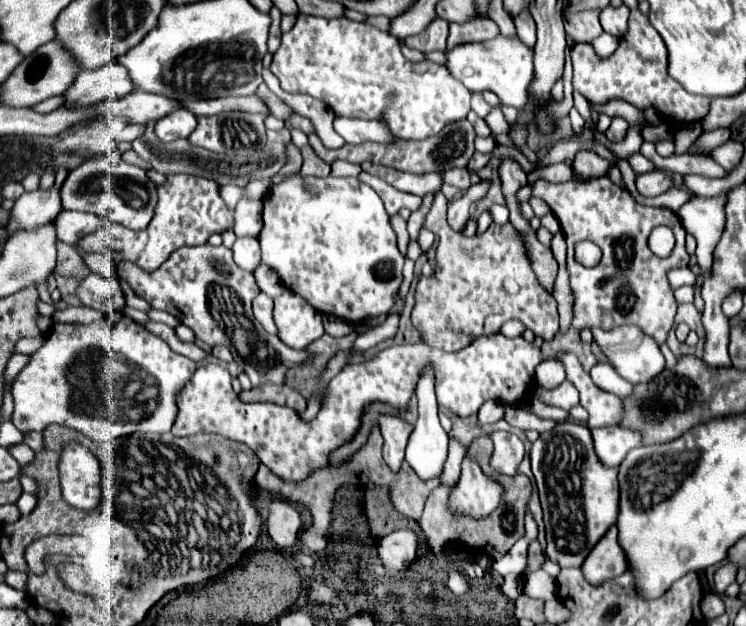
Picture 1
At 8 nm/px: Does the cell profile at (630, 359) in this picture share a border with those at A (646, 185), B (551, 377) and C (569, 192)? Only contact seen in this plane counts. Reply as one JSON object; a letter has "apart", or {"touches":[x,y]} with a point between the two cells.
{"A":"apart","B":"apart","C":{"touches":[630,323]}}

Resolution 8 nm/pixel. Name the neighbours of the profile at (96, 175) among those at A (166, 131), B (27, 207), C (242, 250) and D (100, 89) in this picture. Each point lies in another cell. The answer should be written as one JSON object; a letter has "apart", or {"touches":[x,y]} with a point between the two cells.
{"A":"apart","B":{"touches":[60,199]},"C":"apart","D":"apart"}

